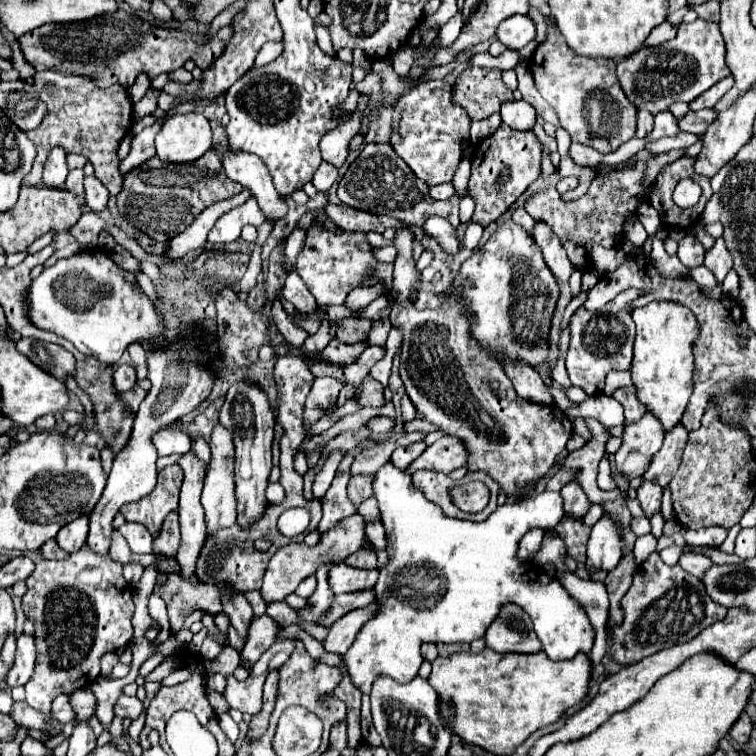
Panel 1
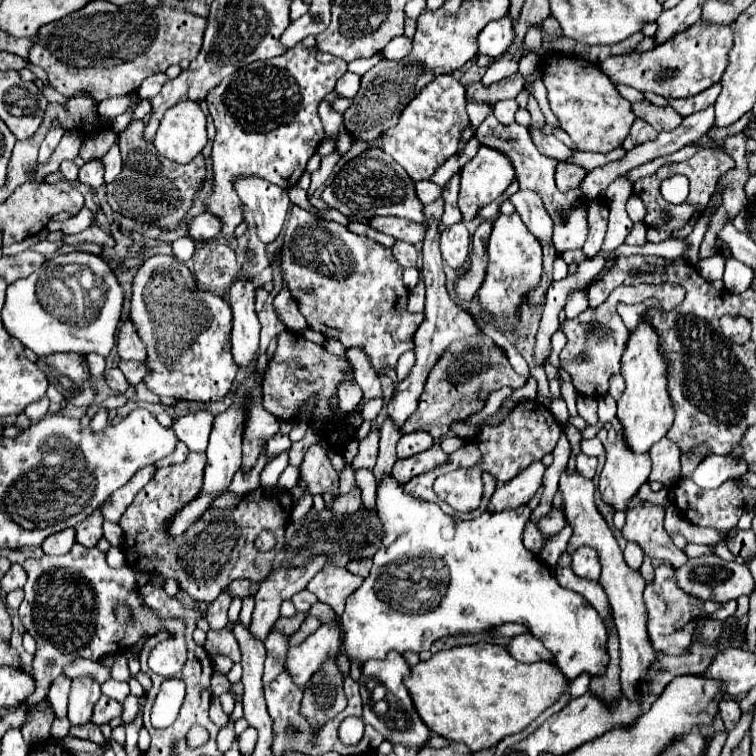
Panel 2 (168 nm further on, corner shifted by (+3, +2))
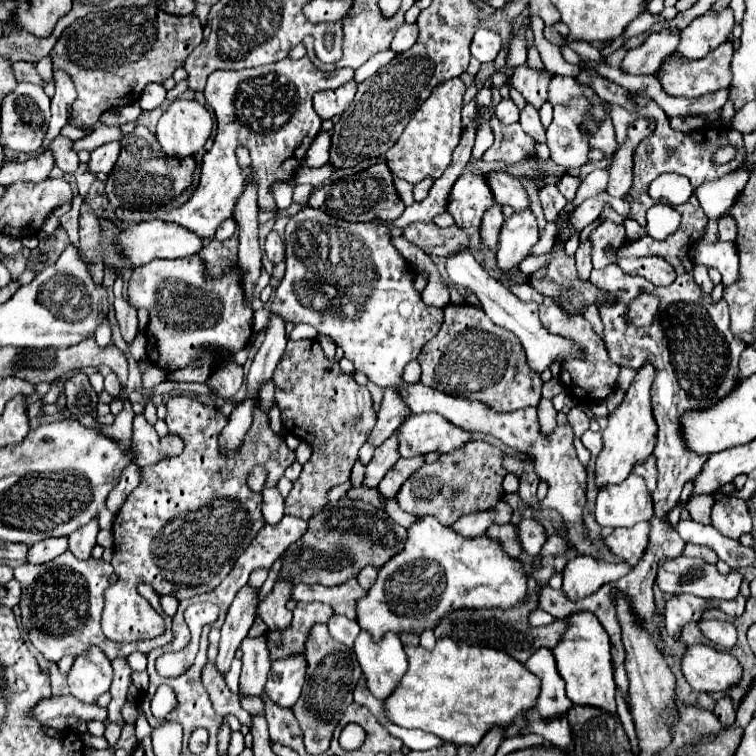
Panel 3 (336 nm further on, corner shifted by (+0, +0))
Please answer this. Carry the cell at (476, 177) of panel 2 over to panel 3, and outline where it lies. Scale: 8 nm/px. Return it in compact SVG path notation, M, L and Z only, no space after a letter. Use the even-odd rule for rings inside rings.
M468 167L454 183L448 199L448 211L456 219L460 229L480 227L482 215L494 205L494 195L490 185L486 185L486 175L478 167Z

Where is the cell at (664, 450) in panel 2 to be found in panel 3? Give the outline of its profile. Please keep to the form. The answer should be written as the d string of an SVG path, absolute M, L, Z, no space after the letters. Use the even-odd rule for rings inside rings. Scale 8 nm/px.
M654 455L650 459L646 459L642 465L636 465L634 467L634 473L636 475L642 475L646 479L646 487L648 491L654 491L654 485L658 483L658 469L654 465Z

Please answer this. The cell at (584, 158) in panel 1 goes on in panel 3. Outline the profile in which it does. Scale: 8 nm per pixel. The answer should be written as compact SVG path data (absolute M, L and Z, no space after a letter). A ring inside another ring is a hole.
M526 105L526 109L520 113L520 125L536 143L546 143L546 133L544 133L538 109L534 109L532 105Z

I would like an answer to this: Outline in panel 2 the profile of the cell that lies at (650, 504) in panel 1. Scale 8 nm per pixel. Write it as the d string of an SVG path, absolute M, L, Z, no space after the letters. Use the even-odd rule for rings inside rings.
M643 503L641 507L633 507L627 511L627 521L621 529L627 541L637 543L643 549L643 555L649 559L659 559L673 567L685 563L687 557L681 549L673 545L665 527L663 527L665 509L659 505Z

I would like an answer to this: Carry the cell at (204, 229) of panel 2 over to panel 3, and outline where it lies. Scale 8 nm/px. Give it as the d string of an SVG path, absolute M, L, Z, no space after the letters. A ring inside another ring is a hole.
M148 219L138 225L130 225L128 229L124 229L120 233L118 243L120 243L120 249L124 251L124 255L130 257L134 267L144 265L152 259L188 257L188 255L194 255L202 249L202 237L198 237L196 233L190 233L188 229L182 229L182 225L170 225L170 223L158 221L158 219Z

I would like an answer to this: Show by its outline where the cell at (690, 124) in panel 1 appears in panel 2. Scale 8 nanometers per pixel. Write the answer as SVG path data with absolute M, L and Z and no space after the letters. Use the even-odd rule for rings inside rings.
M647 99L631 103L631 109L633 109L637 119L643 119L643 121L651 123L651 127L655 131L671 131L671 129L679 127L679 123L683 121L683 117L675 113L675 109L671 109L671 107L657 107L657 105L649 103Z

